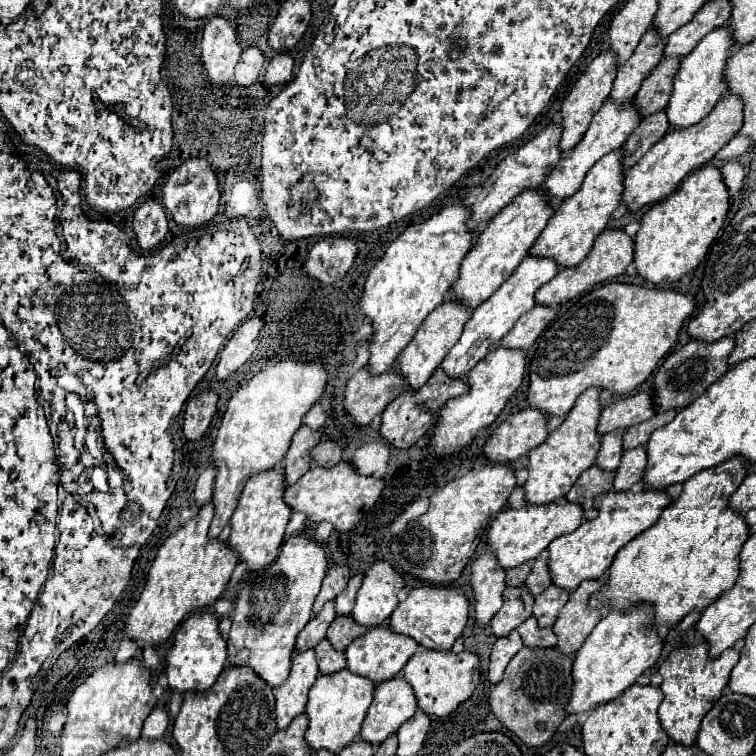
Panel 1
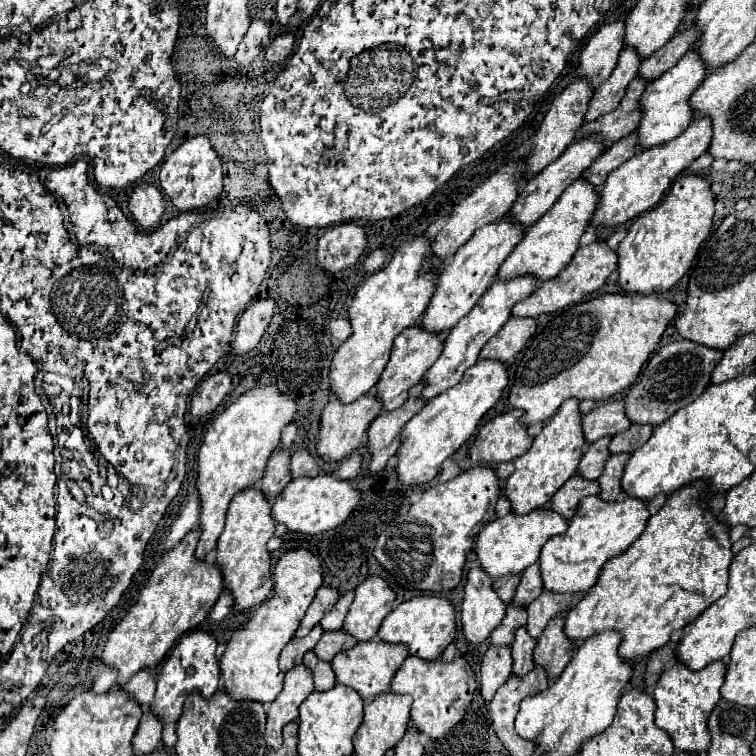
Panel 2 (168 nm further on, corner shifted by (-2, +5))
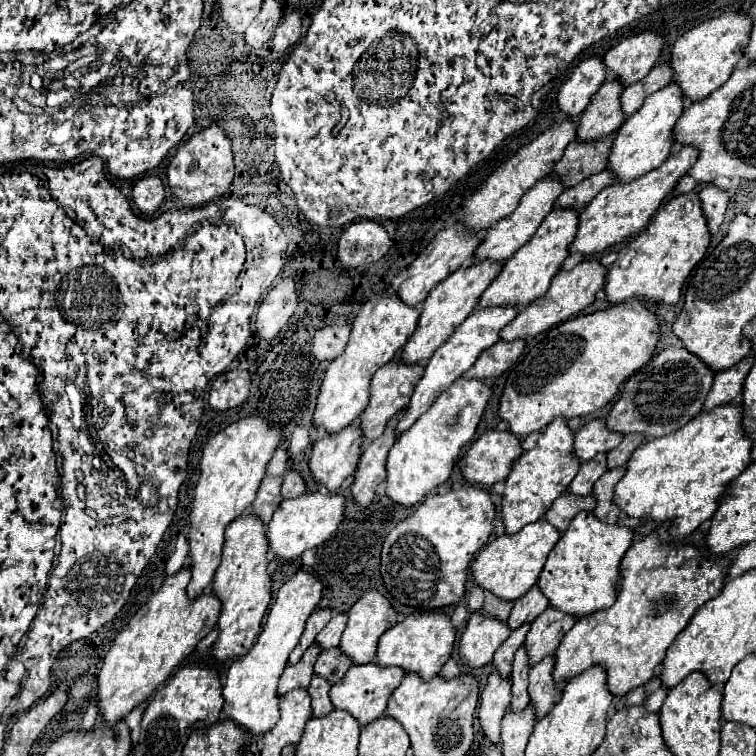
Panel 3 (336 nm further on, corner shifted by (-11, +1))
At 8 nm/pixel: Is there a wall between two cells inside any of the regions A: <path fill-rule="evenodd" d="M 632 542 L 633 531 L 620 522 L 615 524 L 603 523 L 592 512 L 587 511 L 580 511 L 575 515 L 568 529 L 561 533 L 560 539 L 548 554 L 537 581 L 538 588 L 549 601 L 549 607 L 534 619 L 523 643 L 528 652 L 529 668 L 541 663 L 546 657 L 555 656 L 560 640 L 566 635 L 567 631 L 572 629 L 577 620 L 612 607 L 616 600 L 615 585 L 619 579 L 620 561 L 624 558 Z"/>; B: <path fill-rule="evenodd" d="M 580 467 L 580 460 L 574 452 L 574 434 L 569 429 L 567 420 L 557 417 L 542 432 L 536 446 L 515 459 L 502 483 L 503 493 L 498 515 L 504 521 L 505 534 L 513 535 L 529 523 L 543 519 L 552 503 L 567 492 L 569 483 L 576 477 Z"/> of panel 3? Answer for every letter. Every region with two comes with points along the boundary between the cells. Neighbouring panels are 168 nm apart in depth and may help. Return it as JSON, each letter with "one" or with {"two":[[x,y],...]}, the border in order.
{"A":{"two":[[549,606],[571,615],[576,620]]},"B":"one"}

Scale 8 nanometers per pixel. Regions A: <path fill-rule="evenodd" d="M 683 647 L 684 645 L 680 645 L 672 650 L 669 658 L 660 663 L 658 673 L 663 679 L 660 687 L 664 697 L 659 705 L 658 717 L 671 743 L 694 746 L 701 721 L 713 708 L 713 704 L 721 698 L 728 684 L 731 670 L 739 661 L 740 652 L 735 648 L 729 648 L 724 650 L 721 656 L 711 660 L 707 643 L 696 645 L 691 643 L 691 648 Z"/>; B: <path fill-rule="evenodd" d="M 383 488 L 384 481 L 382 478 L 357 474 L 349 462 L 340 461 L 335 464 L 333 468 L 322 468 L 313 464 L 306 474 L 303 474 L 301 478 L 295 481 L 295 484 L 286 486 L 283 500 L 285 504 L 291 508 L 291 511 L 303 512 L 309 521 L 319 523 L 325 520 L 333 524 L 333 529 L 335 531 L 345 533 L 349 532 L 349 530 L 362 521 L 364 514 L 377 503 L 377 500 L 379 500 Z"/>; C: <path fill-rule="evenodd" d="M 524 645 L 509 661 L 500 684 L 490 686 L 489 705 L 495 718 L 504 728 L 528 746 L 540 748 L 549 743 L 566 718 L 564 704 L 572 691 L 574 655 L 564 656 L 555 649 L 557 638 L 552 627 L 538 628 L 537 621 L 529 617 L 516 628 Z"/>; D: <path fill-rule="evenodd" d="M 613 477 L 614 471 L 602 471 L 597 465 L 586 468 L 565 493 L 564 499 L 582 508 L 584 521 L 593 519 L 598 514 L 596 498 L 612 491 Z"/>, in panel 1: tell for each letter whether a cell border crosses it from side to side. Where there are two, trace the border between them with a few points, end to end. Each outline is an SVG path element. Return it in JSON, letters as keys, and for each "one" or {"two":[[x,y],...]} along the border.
{"A":"one","B":"one","C":{"two":[[524,647],[539,647],[553,647]]},"D":"one"}

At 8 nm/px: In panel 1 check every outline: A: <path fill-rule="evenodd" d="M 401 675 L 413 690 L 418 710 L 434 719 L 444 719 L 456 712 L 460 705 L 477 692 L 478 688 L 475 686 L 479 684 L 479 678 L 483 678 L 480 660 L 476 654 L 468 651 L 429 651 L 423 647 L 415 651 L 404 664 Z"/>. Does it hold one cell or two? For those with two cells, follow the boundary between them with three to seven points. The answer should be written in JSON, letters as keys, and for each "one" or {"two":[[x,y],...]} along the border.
{"A":"one"}

